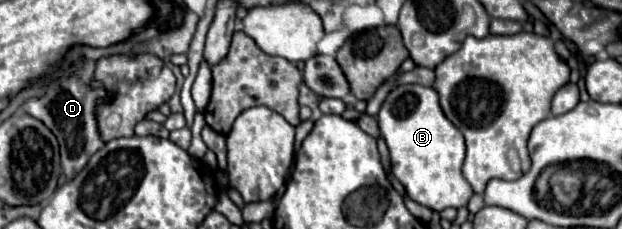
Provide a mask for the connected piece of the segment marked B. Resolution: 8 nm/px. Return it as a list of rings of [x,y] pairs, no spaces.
[[[420,84],[396,86],[386,96],[376,118],[380,134],[390,150],[392,172],[414,202],[434,212],[442,212],[444,208],[462,208],[468,204],[474,192],[462,176],[462,162],[466,156],[464,136],[444,116],[434,88]]]

